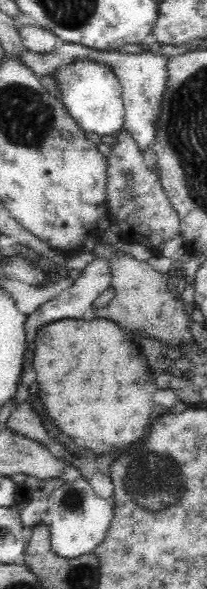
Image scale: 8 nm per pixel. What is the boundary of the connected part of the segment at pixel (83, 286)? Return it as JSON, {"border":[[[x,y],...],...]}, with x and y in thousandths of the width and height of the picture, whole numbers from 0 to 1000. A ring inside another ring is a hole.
{"border":[[[459,440],[406,458],[386,457],[386,467],[377,474],[285,503],[237,509],[227,516],[208,516],[188,526],[169,526],[159,533],[140,535],[130,545],[116,550],[116,560],[126,569],[121,599],[111,601],[106,632],[121,626],[140,626],[140,621],[159,618],[159,594],[169,594],[169,567],[198,553],[237,550],[237,547],[266,547],[304,542],[425,542],[440,538],[449,528],[444,518],[464,513],[469,504],[502,497],[517,489],[531,487],[536,463],[527,463],[527,453],[517,453],[517,443],[507,440]]]}

